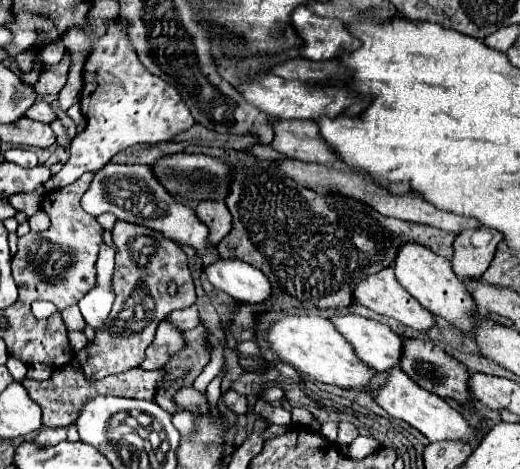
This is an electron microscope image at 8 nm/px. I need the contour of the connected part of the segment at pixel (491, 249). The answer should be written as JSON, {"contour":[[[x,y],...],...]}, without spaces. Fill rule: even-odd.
{"contour":[[[464,229],[454,239],[454,257],[452,257],[452,269],[458,277],[474,277],[480,279],[482,273],[488,269],[490,261],[496,255],[496,247],[502,241],[502,235],[498,231],[492,231],[492,241],[484,247],[472,245],[472,233],[474,229]]]}

